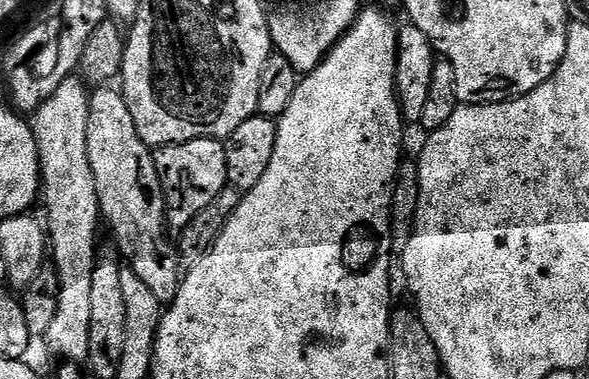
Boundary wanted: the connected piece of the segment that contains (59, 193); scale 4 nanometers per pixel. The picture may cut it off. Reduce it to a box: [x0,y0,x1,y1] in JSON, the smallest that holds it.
[31,75,102,362]

